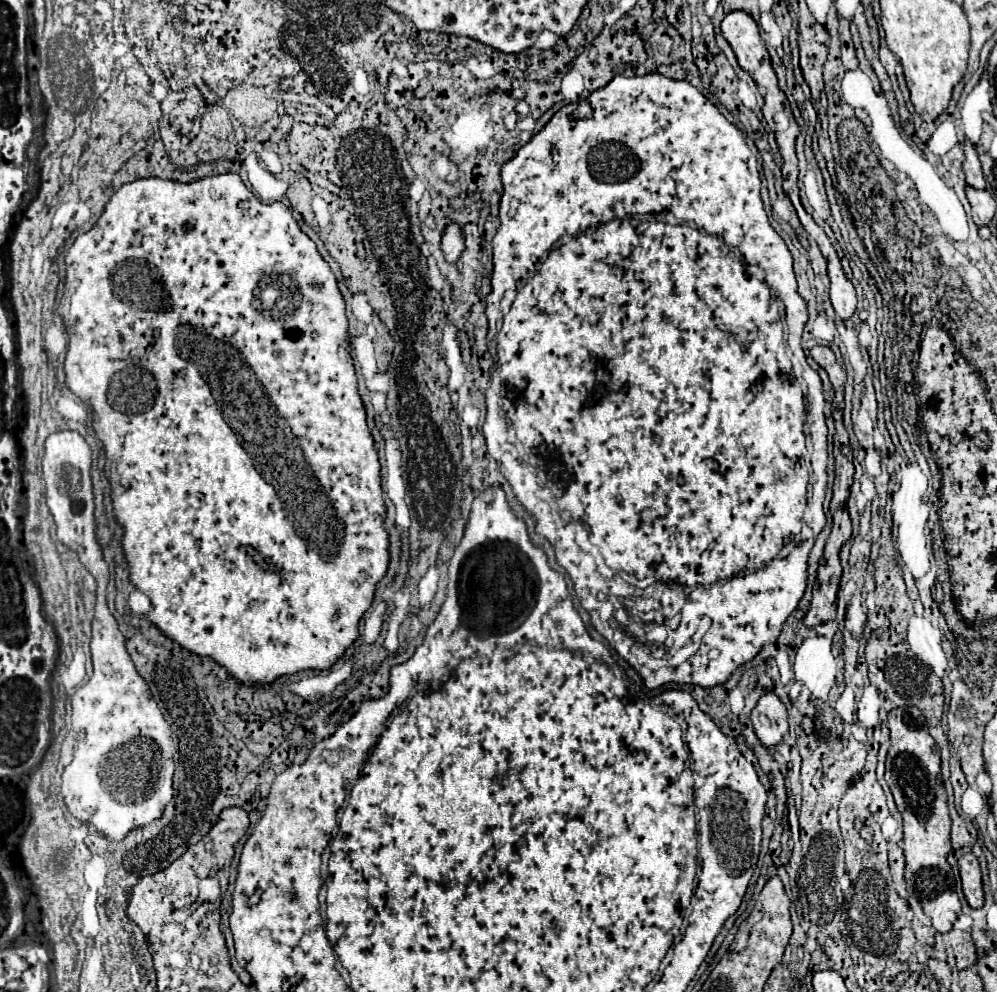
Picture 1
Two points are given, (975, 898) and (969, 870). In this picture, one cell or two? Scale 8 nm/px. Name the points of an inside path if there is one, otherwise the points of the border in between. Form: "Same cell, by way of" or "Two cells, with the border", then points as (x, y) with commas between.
Same cell, by way of (967, 885)

